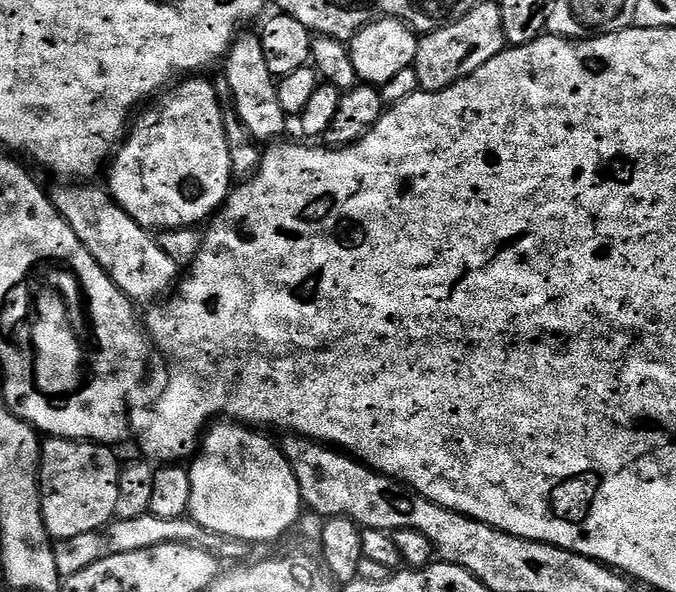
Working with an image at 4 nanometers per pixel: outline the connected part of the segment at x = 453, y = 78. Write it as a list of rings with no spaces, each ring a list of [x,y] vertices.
[[[499,3],[476,4],[468,13],[466,12],[459,18],[453,19],[452,23],[445,24],[442,28],[435,28],[433,32],[419,37],[414,71],[416,70],[416,80],[420,83],[417,85],[423,91],[437,92],[448,88],[462,78],[474,74],[474,70],[486,66],[490,58],[504,51],[506,41]]]

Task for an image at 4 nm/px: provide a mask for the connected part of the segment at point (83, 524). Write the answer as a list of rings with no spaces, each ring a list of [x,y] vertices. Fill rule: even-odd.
[[[48,438],[43,441],[40,450],[40,501],[44,525],[53,541],[78,538],[78,534],[100,532],[112,523],[118,506],[118,490],[122,471],[122,464],[116,461],[116,456],[112,452],[115,451],[111,447],[95,442],[59,438]]]

